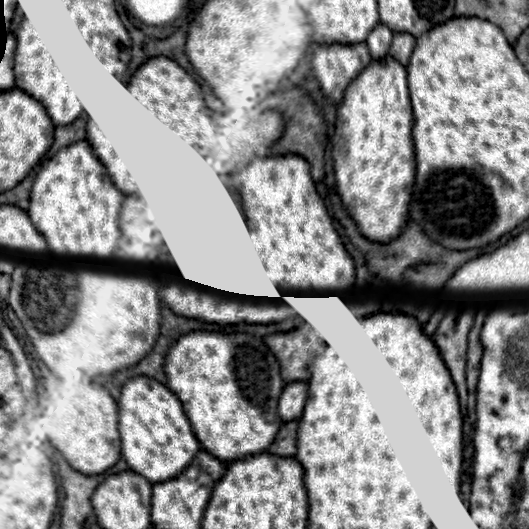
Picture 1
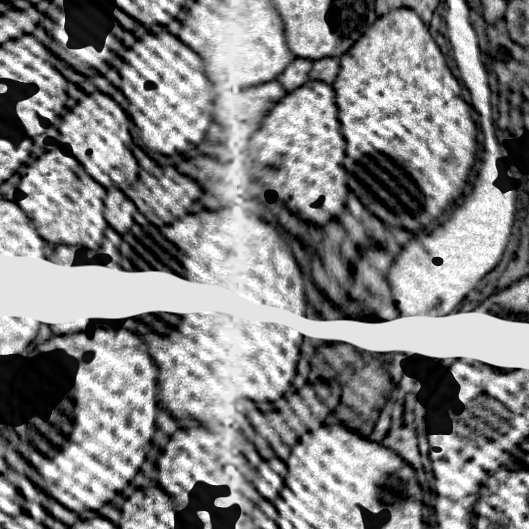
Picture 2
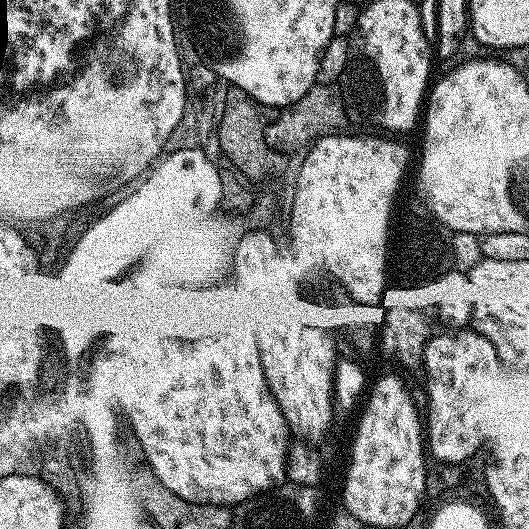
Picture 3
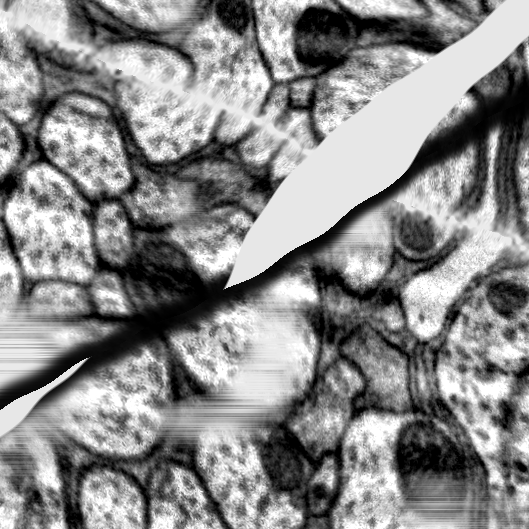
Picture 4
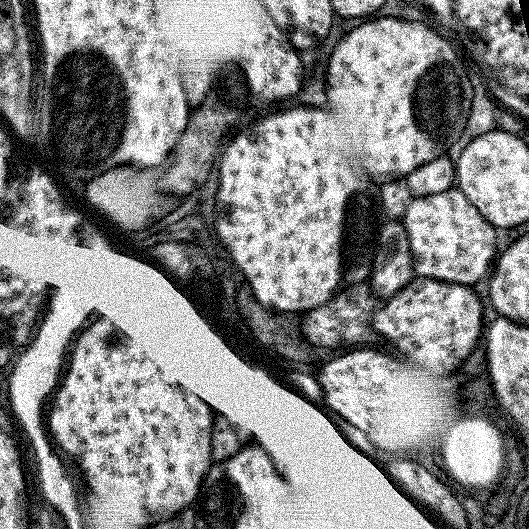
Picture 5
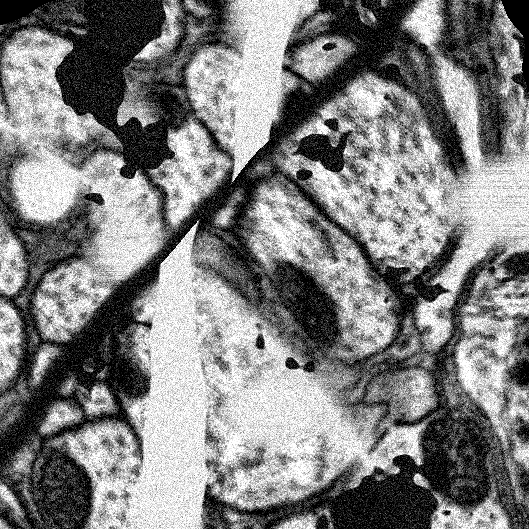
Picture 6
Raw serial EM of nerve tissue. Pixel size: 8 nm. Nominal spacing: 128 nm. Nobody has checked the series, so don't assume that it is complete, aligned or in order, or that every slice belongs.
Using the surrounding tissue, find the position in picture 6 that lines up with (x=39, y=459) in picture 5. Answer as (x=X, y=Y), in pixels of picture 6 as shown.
(x=476, y=151)

